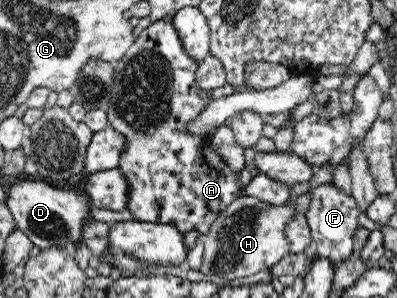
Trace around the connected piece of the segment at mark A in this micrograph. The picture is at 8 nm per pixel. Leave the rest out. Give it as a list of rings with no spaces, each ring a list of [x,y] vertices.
[[[167,19],[152,22],[138,35],[122,59],[113,64],[114,79],[105,110],[110,127],[125,139],[117,168],[124,174],[128,186],[126,209],[136,221],[174,225],[183,234],[192,230],[205,234],[218,212],[244,195],[246,185],[240,184],[239,174],[216,153],[212,136],[195,137],[189,132],[189,123],[214,101],[212,91],[200,90],[196,83],[198,61],[186,53],[176,27]]]

